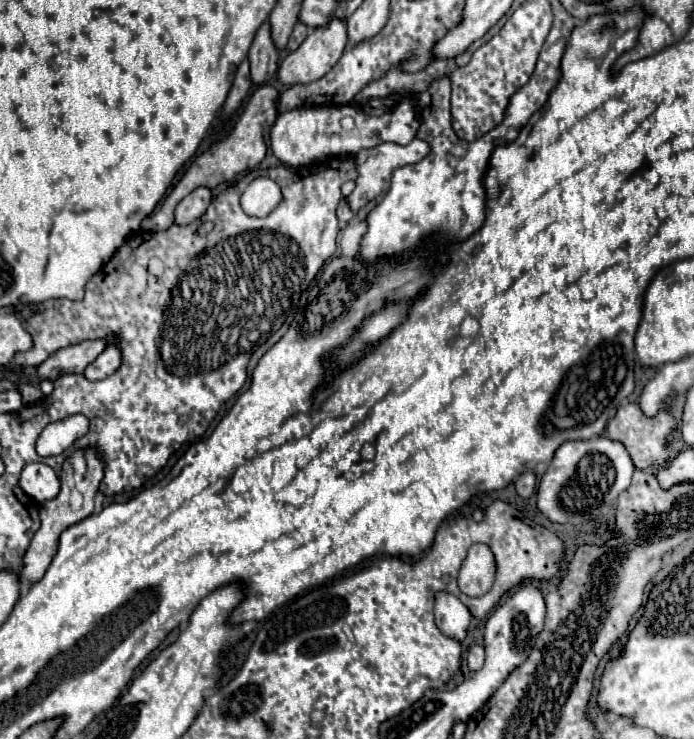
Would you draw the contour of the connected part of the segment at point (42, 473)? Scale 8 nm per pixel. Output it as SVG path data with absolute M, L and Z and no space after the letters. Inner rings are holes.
M29 463L21 473L19 485L29 497L39 503L49 501L59 493L59 477L45 463Z

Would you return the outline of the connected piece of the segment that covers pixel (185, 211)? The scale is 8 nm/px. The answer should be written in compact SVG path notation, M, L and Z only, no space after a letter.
M197 187L189 193L175 209L175 225L189 225L199 219L211 203L211 191L205 187Z

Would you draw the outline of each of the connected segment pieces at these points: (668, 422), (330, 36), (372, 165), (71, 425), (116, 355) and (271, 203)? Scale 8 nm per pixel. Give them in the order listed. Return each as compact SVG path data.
M625 403L617 409L615 417L609 421L607 431L613 441L619 441L627 449L627 453L631 455L631 461L637 469L647 469L651 465L663 465L671 459L669 449L667 449L667 437L673 431L673 427L675 427L675 419L669 415L667 407L663 407L657 417L649 419L641 413L637 403Z
M333 19L329 25L313 29L309 33L309 37L299 45L299 49L293 51L293 53L289 53L281 61L279 71L277 71L277 81L281 85L291 87L295 83L313 83L313 81L321 79L339 61L339 57L345 51L345 45L347 45L347 27L345 27L345 21Z
M413 139L409 145L395 145L395 143L379 143L377 147L371 147L371 149L363 149L357 153L355 157L355 163L357 163L357 171L359 171L359 177L357 177L357 185L355 185L355 191L347 197L347 203L353 211L359 211L361 207L365 207L369 201L373 201L377 195L385 193L389 187L391 187L391 173L399 167L405 167L405 165L413 165L413 163L419 163L419 159L427 157L429 155L429 145L421 139Z
M71 415L67 419L49 423L39 435L39 455L51 457L63 453L89 429L89 419L85 415Z
M109 345L85 371L83 375L89 379L89 381L99 381L99 379L105 379L109 377L111 373L115 373L121 365L121 353L115 345Z
M257 177L241 195L241 207L251 217L267 217L281 201L281 189L269 177Z

